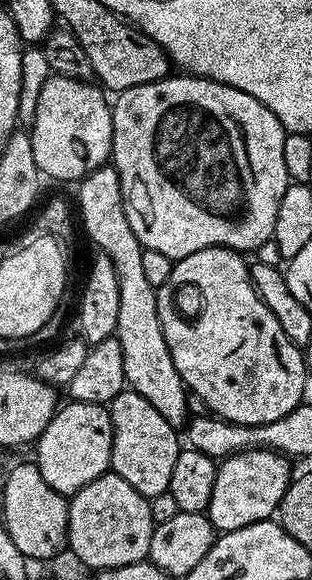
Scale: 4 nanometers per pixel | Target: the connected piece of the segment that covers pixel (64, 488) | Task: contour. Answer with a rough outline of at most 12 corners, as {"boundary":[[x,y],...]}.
{"boundary":[[63,404],[36,442],[44,483],[78,493],[111,468],[109,408]]}

